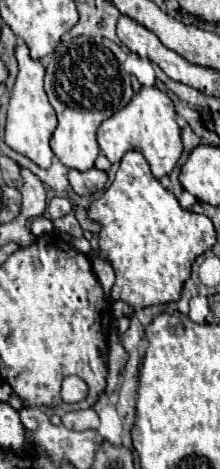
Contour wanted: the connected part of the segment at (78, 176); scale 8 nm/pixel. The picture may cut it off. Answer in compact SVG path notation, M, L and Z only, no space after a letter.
M90 168L86 172L70 170L68 180L70 180L70 186L72 186L72 190L76 194L80 194L80 196L94 196L96 192L104 190L108 176L106 176L106 172L102 172L98 168Z

